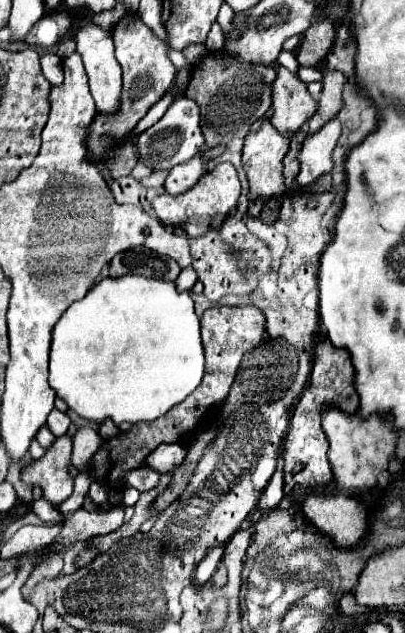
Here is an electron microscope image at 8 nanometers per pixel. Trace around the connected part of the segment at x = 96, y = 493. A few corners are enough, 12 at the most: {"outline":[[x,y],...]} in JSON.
{"outline":[[93,481],[87,497],[103,505],[107,501],[107,487]]}

